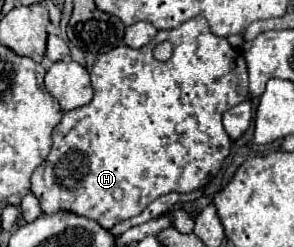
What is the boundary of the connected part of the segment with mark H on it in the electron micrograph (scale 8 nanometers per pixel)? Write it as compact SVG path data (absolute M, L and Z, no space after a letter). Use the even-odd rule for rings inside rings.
M194 16L194 18L186 20L182 26L172 28L172 30L160 30L156 34L156 38L150 40L150 44L146 44L142 48L118 46L118 48L114 48L114 50L98 56L96 62L94 62L94 66L92 66L92 70L90 70L90 78L92 78L92 88L94 88L92 102L86 104L86 106L82 106L82 108L64 112L62 122L54 128L54 134L52 134L52 140L54 140L52 152L46 158L46 162L40 164L34 170L34 174L32 174L32 188L30 190L38 196L38 200L42 204L42 210L46 214L52 214L52 212L58 212L58 210L70 210L70 212L74 212L78 216L86 216L86 218L96 220L102 228L112 228L114 224L140 214L152 200L156 200L162 194L168 194L168 192L194 192L194 190L206 188L208 182L212 178L216 178L216 174L220 172L224 160L230 154L230 146L232 146L230 136L226 134L226 130L222 126L222 114L228 108L232 108L232 106L236 106L240 102L252 102L252 96L248 92L248 64L246 64L244 56L240 54L240 50L232 48L226 38L214 36L210 32L210 26L208 26L208 22L206 22L204 16ZM164 40L168 40L168 42L174 44L174 52L172 52L170 60L158 62L152 56L152 50L156 48L156 44L160 44Z

